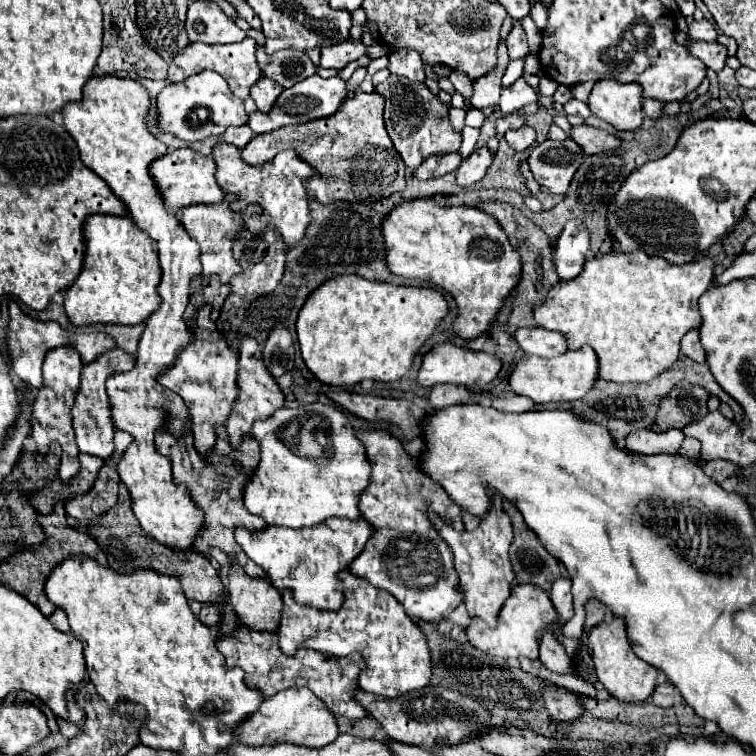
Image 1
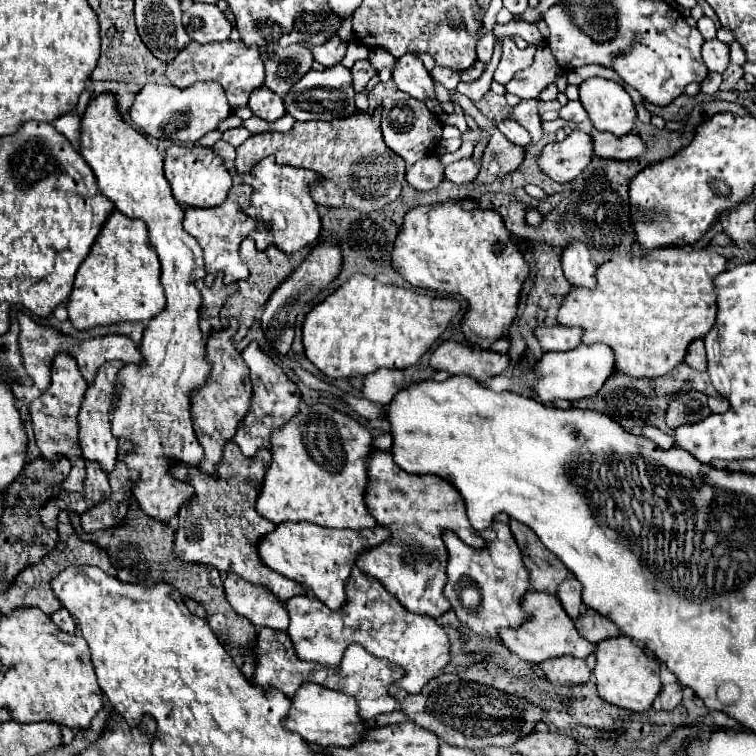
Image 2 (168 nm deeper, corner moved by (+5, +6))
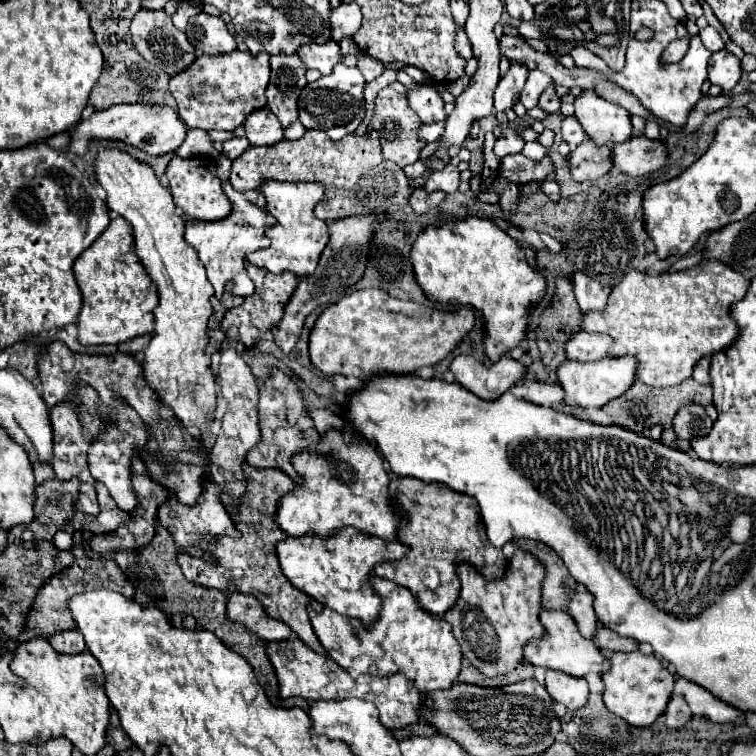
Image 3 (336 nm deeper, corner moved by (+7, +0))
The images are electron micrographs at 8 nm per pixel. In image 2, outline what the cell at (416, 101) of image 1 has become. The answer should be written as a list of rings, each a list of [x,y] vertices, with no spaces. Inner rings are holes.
[[[386,81],[386,83],[378,83],[372,91],[370,91],[370,103],[382,105],[382,135],[386,145],[398,153],[408,165],[416,163],[418,159],[432,155],[442,139],[442,123],[440,119],[436,119],[436,115],[432,111],[428,111],[428,107],[406,95],[404,91],[398,91],[398,87],[394,87],[394,81]]]

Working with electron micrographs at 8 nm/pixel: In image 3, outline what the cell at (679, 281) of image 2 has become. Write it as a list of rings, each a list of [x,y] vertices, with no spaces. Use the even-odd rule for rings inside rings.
[[[704,261],[700,267],[678,271],[678,273],[662,273],[648,275],[640,271],[628,273],[610,293],[608,309],[604,313],[584,313],[582,327],[592,333],[606,333],[614,339],[610,357],[632,355],[640,359],[638,379],[650,387],[672,387],[692,377],[694,365],[702,357],[710,357],[718,351],[728,349],[738,337],[738,325],[730,315],[730,307],[738,303],[750,287],[750,281],[738,271],[730,269],[720,261]]]

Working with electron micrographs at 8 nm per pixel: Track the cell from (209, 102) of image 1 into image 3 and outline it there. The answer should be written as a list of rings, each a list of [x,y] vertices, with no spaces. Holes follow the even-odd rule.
[[[114,105],[110,109],[94,111],[90,117],[82,119],[80,125],[76,125],[70,131],[68,151],[78,157],[84,157],[90,141],[102,139],[102,141],[122,141],[126,145],[132,145],[132,147],[144,151],[146,155],[156,157],[160,153],[170,153],[176,147],[180,147],[186,137],[186,131],[188,129],[186,129],[184,121],[170,107],[146,109],[144,105]]]

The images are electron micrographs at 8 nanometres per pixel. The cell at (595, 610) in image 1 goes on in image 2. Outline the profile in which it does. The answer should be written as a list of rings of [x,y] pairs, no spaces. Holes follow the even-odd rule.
[[[590,607],[584,609],[574,623],[576,623],[578,633],[590,643],[598,643],[606,637],[616,637],[618,635],[618,627],[608,617],[600,615],[598,611],[594,611]]]

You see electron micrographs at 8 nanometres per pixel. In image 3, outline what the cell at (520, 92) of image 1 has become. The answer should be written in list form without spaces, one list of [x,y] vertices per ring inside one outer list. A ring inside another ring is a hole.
[[[530,71],[528,79],[526,79],[526,87],[524,87],[522,95],[520,95],[522,105],[524,105],[526,109],[536,107],[540,95],[542,95],[542,91],[544,91],[550,83],[552,83],[552,79],[550,79],[546,73],[542,73],[542,71]]]

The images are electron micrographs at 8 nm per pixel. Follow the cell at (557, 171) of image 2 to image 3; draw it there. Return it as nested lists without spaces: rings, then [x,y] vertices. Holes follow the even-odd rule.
[[[584,141],[570,153],[570,171],[574,181],[594,181],[604,177],[612,169],[612,147],[610,145],[592,145]]]

